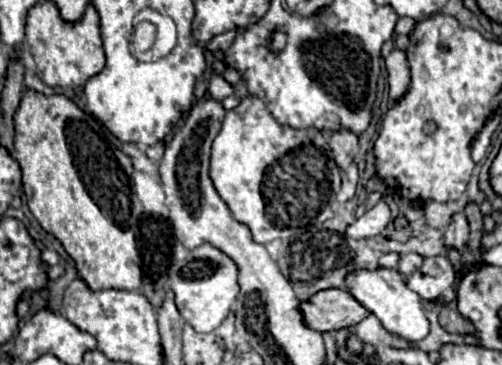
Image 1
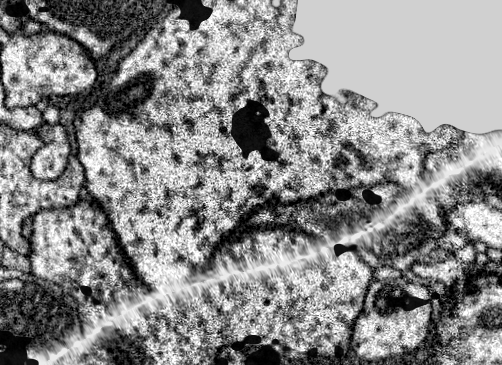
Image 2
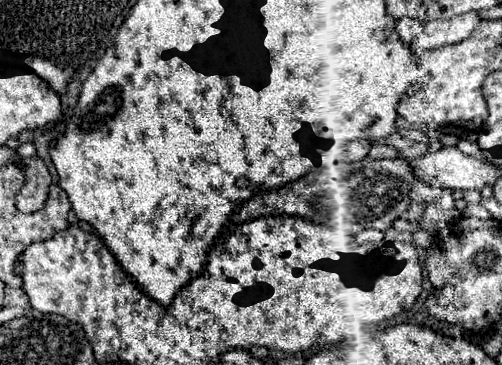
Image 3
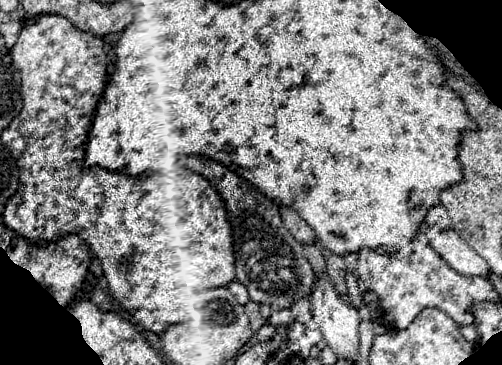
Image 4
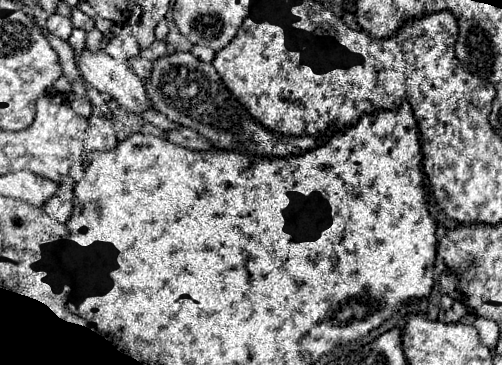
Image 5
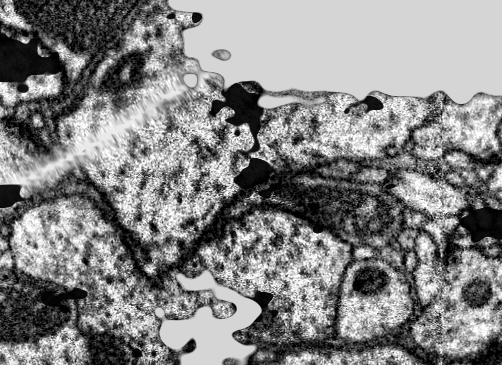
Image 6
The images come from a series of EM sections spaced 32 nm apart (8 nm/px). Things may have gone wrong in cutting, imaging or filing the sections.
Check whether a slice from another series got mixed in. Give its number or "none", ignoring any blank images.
1

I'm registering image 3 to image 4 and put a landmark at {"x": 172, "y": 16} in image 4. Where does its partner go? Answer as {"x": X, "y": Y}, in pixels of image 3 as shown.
{"x": 102, "y": 158}

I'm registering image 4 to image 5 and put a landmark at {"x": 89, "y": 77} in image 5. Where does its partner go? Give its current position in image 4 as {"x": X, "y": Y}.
{"x": 350, "y": 322}

